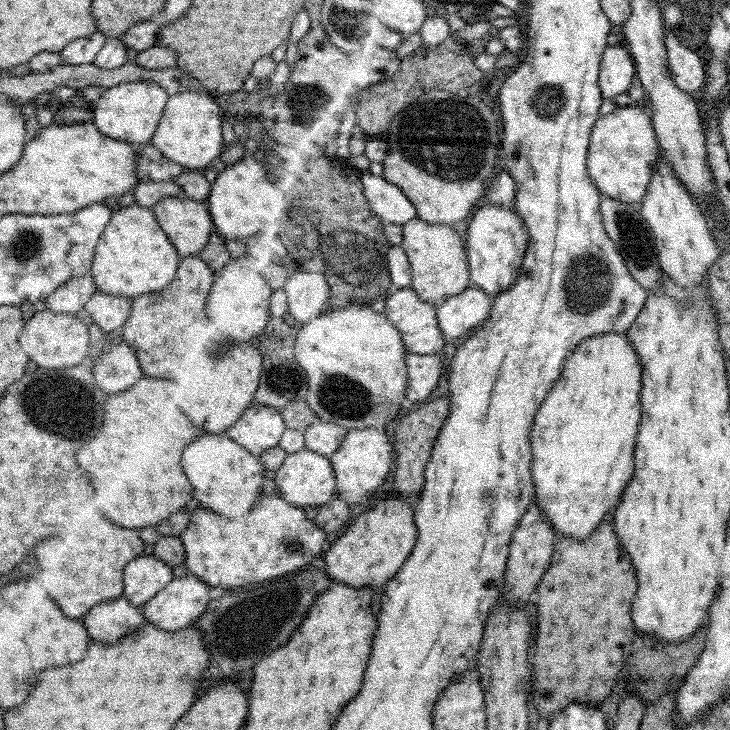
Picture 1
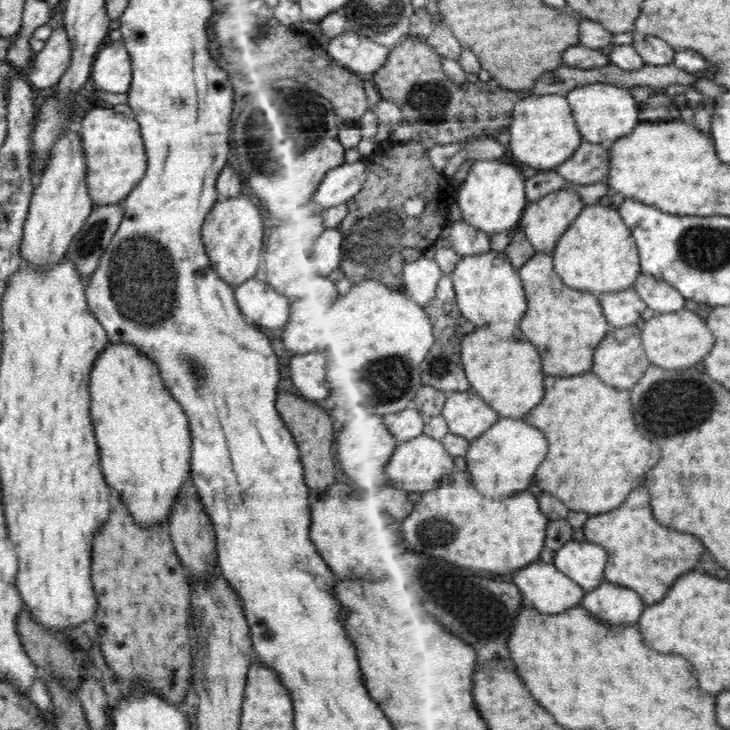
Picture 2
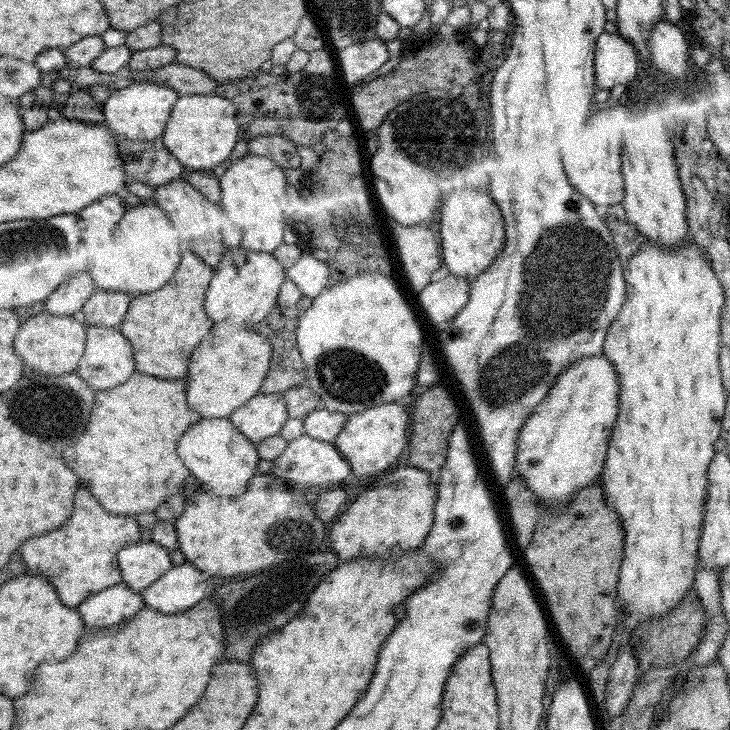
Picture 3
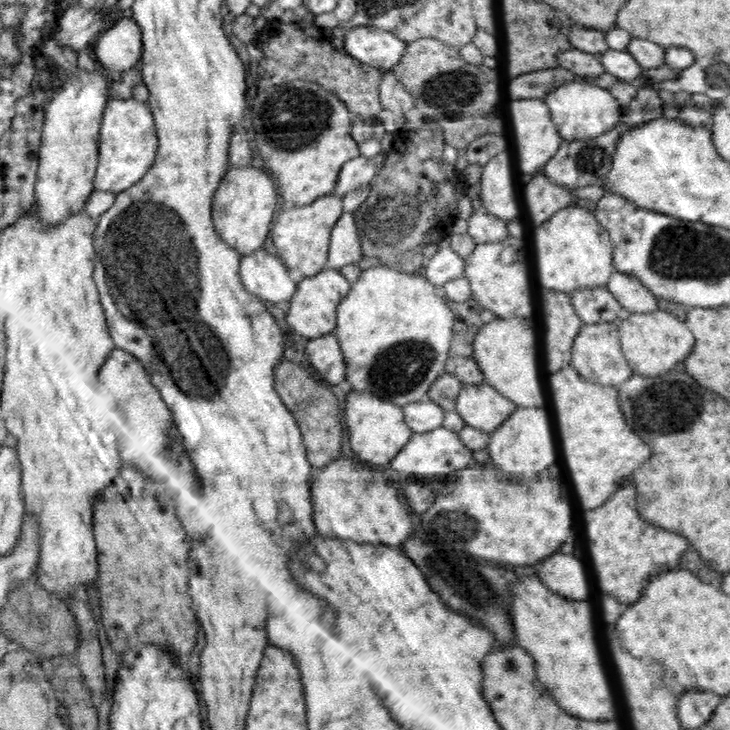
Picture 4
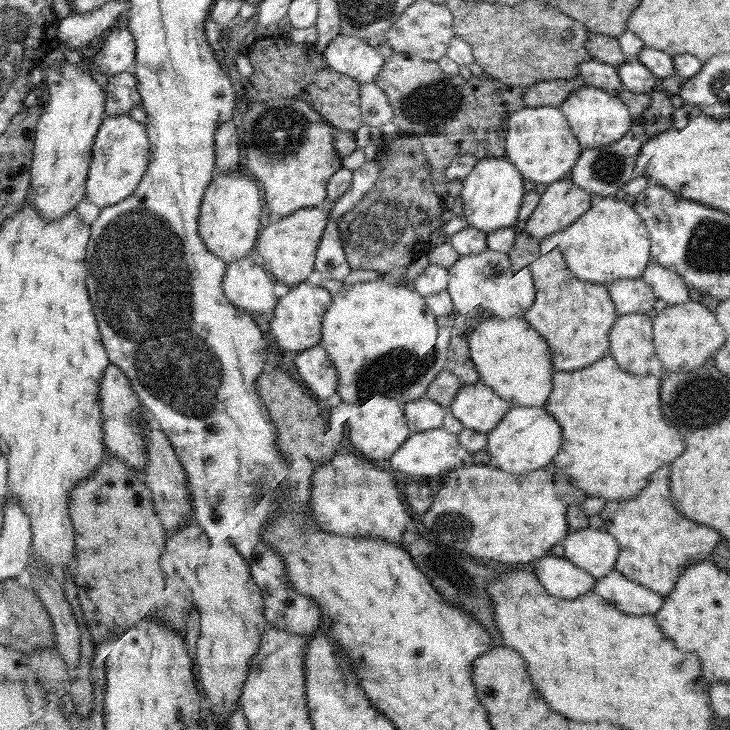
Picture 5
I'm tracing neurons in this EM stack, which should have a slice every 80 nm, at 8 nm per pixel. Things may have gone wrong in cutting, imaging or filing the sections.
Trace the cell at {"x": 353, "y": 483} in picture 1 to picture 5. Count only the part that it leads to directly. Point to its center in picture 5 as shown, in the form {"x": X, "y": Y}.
{"x": 378, "y": 428}

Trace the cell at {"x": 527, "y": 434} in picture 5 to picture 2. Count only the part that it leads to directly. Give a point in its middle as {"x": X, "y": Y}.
{"x": 503, "y": 462}

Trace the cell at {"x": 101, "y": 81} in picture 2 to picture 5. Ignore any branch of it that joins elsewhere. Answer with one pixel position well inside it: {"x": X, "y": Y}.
{"x": 119, "y": 49}

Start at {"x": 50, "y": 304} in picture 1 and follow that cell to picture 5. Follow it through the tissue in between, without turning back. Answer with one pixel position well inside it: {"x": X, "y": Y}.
{"x": 666, "y": 285}

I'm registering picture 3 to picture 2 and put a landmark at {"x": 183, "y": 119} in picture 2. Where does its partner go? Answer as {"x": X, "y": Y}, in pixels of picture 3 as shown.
{"x": 544, "y": 116}

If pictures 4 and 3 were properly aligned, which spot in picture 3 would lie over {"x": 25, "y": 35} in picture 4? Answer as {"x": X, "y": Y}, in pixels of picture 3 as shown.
{"x": 706, "y": 43}

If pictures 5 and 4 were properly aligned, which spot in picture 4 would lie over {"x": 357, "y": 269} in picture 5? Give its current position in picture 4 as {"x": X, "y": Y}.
{"x": 374, "y": 254}

